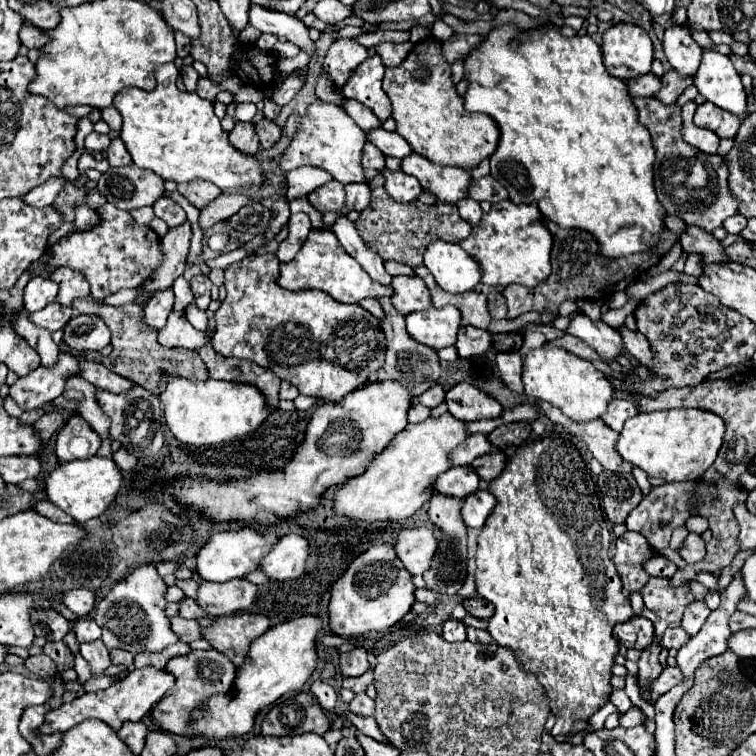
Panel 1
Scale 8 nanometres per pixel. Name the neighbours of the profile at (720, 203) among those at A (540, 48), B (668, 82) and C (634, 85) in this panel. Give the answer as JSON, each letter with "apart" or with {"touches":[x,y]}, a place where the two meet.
{"A":{"touches":[654,155]},"B":{"touches":[663,102]},"C":{"touches":[643,97]}}

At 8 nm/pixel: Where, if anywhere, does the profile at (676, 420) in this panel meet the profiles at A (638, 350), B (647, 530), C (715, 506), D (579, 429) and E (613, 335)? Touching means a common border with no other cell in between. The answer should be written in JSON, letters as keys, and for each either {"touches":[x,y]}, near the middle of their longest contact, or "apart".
{"A":"apart","B":{"touches":[681,481]},"C":{"touches":[705,472]},"D":{"touches":[618,451]},"E":"apart"}

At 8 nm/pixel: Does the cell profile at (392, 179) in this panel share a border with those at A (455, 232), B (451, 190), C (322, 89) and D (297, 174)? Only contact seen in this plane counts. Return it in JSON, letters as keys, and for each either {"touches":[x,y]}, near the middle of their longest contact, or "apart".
{"A":{"touches":[396,200]},"B":{"touches":[415,178]},"C":"apart","D":"apart"}

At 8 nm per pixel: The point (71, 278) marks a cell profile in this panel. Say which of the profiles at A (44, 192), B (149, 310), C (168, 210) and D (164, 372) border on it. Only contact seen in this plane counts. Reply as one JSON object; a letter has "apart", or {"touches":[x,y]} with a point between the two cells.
{"A":"apart","B":"apart","C":"apart","D":{"touches":[78,297]}}

